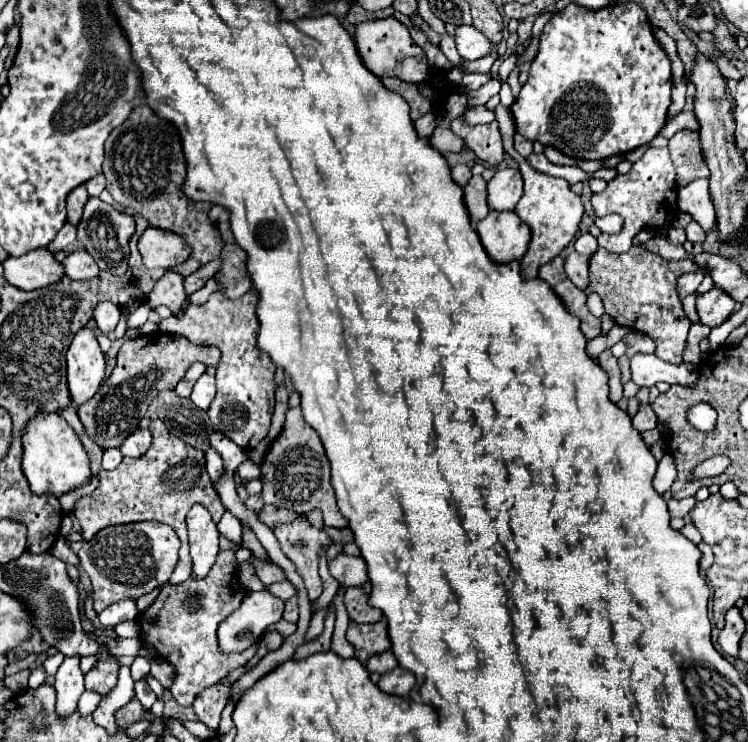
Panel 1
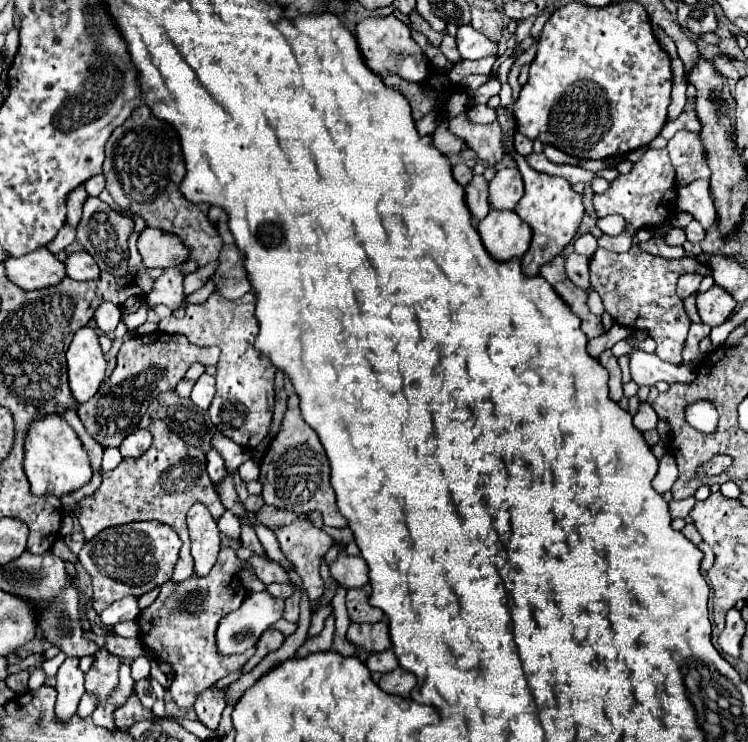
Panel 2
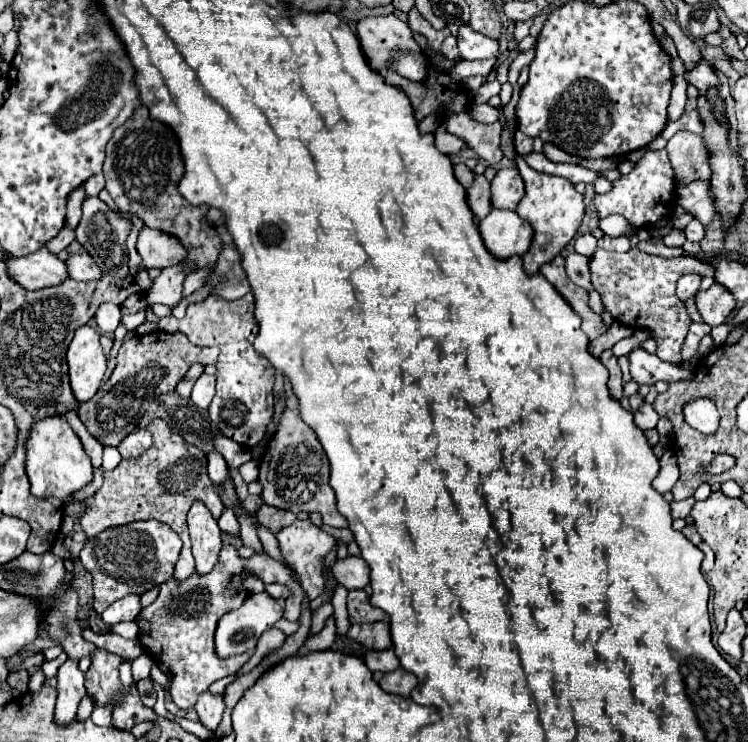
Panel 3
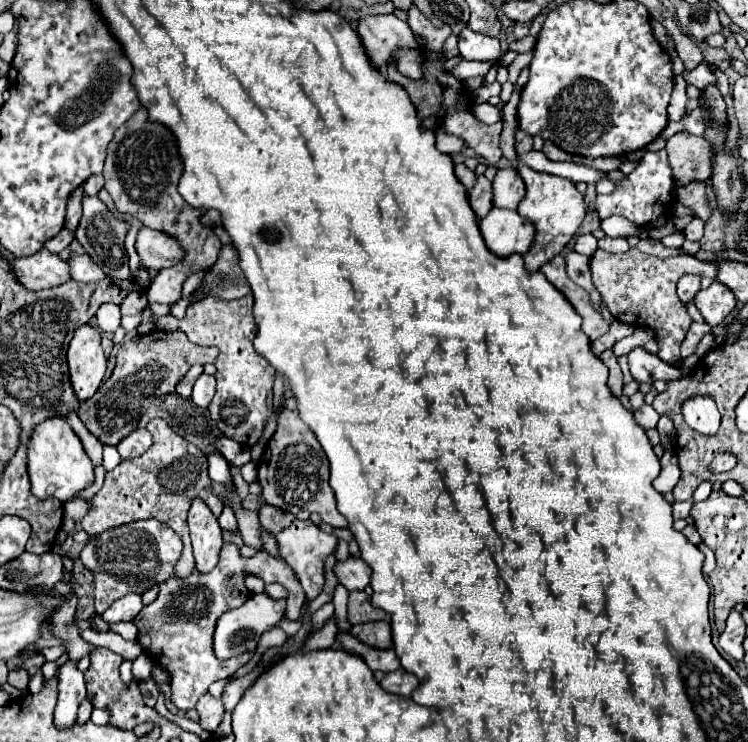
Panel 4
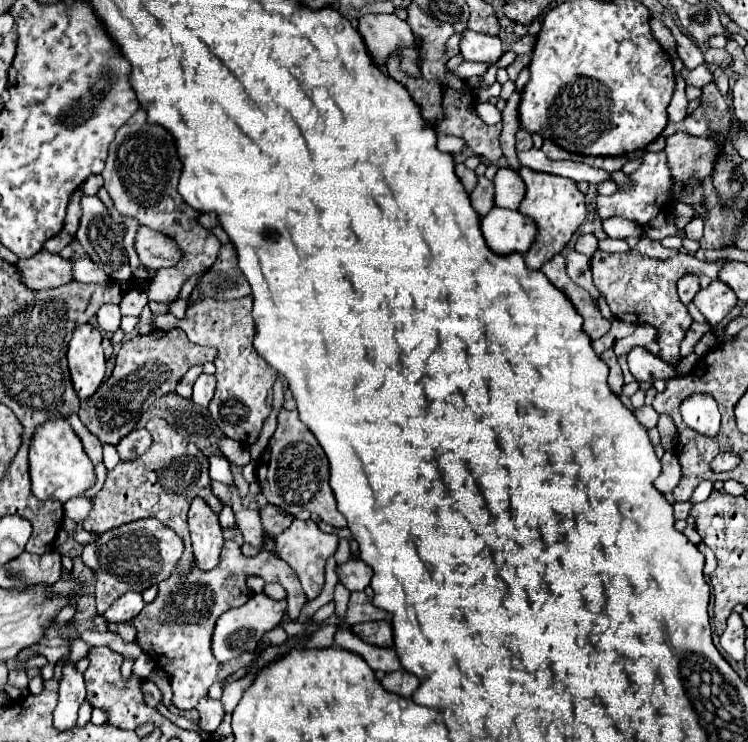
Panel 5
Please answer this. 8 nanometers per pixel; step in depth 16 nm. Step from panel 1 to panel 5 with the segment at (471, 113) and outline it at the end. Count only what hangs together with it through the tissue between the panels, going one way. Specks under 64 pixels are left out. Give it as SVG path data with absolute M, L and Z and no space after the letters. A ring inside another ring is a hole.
M482 102L482 104L476 104L476 108L474 108L480 116L480 120L484 120L486 124L496 124L496 122L500 122L502 120L502 116L500 116L500 110L494 106L494 104L490 104L490 102Z

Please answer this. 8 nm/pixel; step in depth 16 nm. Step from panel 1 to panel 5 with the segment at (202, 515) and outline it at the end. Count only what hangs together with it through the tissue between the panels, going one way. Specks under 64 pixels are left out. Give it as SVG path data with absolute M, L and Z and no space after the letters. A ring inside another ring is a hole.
M192 500L188 512L188 526L192 536L192 548L196 566L204 572L212 570L220 560L220 550L224 546L222 528L218 524L218 516L210 512L204 500Z

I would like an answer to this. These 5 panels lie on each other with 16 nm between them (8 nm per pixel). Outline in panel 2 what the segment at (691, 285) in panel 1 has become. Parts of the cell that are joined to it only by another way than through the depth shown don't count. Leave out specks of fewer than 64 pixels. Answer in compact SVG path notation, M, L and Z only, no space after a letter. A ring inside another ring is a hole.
M698 272L680 276L680 280L678 280L678 296L680 296L680 298L686 298L686 296L690 296L690 294L696 294L702 278L704 278L704 276L698 274Z

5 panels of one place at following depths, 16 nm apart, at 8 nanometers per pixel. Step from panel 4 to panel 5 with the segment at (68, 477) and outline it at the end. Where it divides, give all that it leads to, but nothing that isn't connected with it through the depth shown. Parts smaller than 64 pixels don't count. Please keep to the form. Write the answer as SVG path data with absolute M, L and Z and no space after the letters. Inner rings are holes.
M64 418L46 420L44 424L36 426L28 448L28 472L32 482L32 494L36 494L40 500L54 498L66 502L74 496L80 496L96 482L94 464L86 456L80 438L74 434L72 426Z

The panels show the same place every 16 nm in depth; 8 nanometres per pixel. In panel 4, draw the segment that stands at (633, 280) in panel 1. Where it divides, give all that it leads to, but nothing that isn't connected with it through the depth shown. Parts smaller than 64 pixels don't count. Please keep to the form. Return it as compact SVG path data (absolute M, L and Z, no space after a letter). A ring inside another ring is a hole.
M630 248L624 254L612 254L604 250L596 250L590 260L592 282L600 292L606 308L614 318L632 326L648 326L654 330L654 338L658 342L658 358L670 364L680 364L680 344L692 324L684 304L676 296L676 282L684 274L700 274L714 276L716 266L712 262L702 262L694 256L680 254L674 258L656 258L640 252L638 248Z

